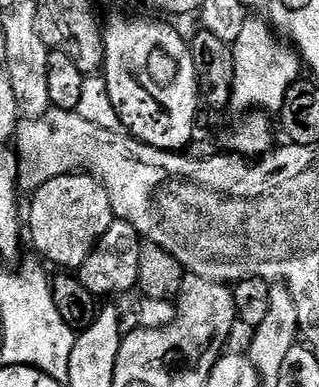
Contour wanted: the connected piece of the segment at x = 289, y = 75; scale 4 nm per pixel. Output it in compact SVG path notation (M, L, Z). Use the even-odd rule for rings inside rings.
M257 16L246 17L242 31L239 32L237 40L232 45L232 62L235 66L234 77L231 86L231 100L228 107L235 114L250 113L254 110L260 110L269 114L278 113L286 98L287 90L291 88L291 84L300 79L300 70L303 70L303 63L300 55L288 45L282 46L281 41L264 19Z

